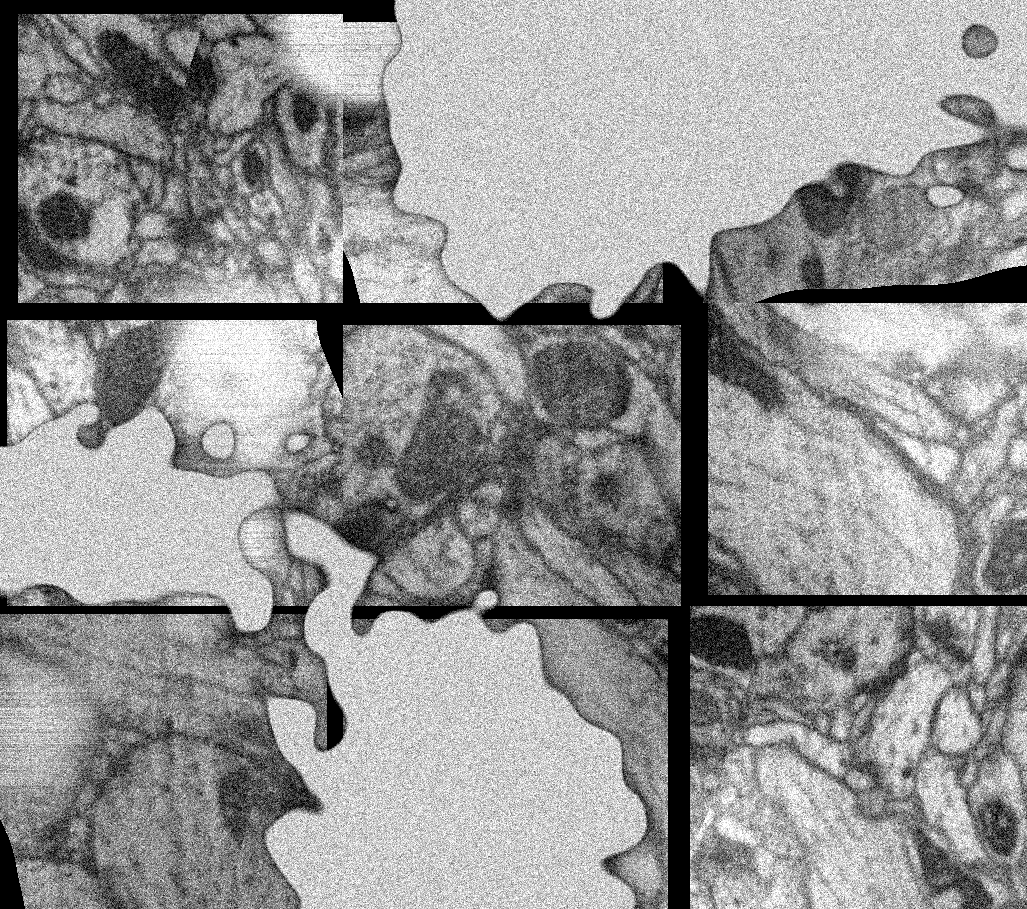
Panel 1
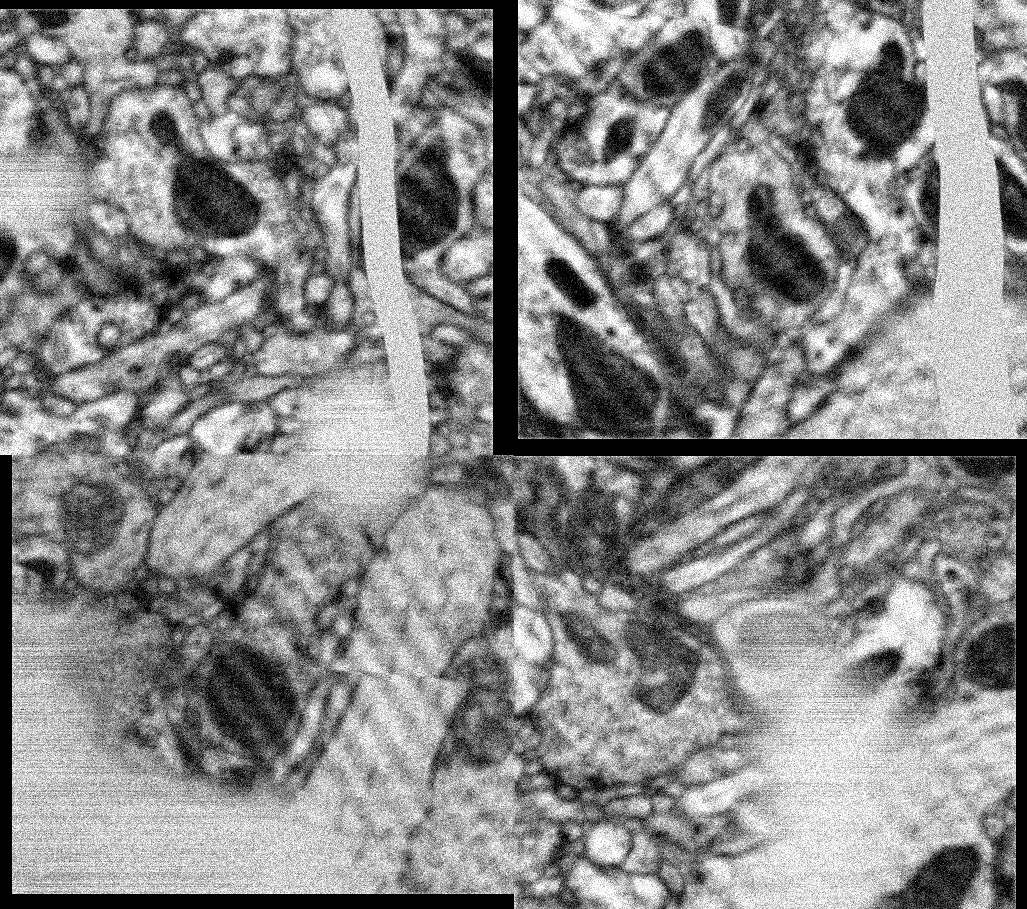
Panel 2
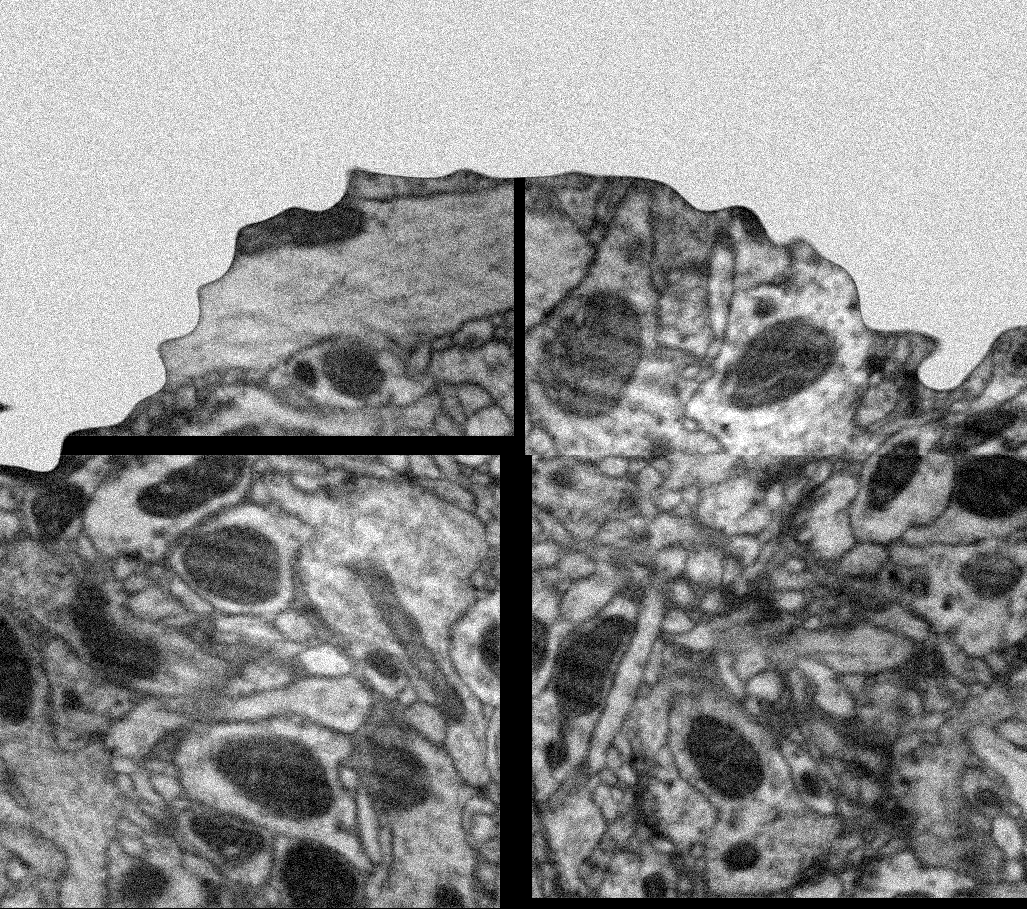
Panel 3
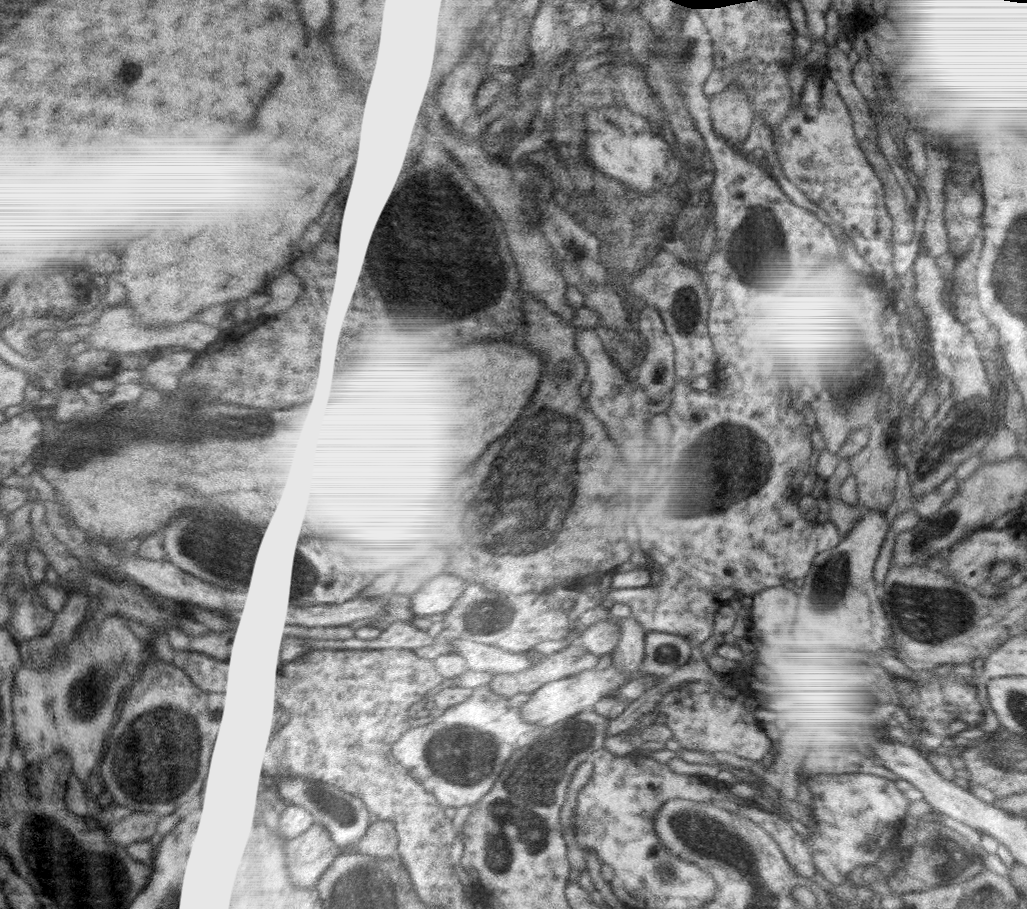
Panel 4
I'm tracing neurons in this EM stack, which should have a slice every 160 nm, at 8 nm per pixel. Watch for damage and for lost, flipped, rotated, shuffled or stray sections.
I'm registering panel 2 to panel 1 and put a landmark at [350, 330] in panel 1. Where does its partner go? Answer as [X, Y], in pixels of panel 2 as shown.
[537, 757]

